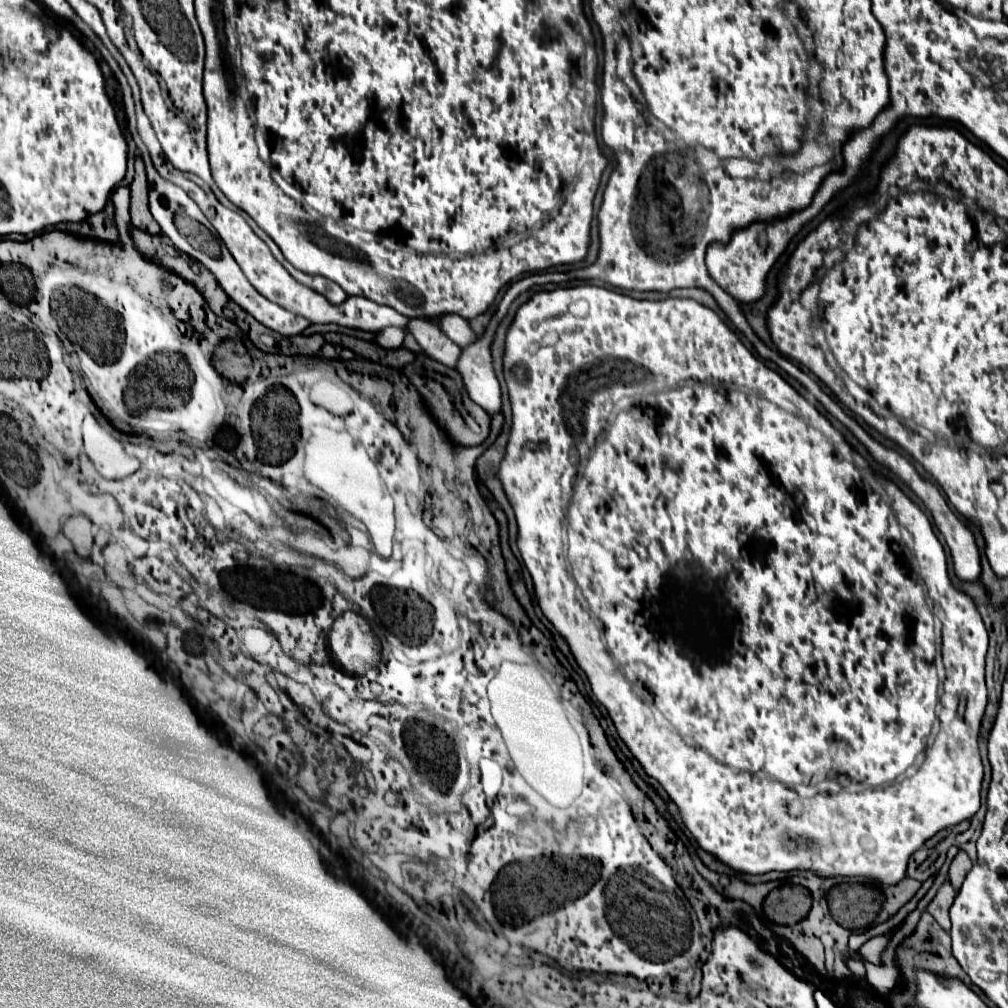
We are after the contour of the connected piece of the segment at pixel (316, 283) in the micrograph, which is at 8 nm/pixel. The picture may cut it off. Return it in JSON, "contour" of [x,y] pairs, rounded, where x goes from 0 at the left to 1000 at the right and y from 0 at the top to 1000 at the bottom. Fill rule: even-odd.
{"contour":[[[265,239],[265,243],[269,245],[269,251],[271,254],[283,265],[297,281],[301,281],[301,283],[305,283],[305,285],[309,285],[309,287],[313,287],[314,291],[318,291],[320,295],[324,295],[328,301],[340,301],[342,297],[344,297],[344,291],[334,283],[334,281],[330,281],[330,279],[326,279],[326,277],[322,277],[322,275],[318,275],[318,273],[303,273],[301,269],[297,269],[297,267],[293,267],[291,263],[289,263],[279,251],[277,245],[269,239]]]}

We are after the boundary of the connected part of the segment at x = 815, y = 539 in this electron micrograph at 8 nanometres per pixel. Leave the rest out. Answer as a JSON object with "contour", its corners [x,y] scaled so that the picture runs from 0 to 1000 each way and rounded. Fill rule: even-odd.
{"contour":[[[576,283],[576,285],[556,285],[556,284],[555,284],[555,285],[553,285],[553,286],[552,286],[552,287],[551,287],[551,288],[549,288],[549,289],[541,289],[541,288],[537,288],[537,289],[533,289],[533,290],[532,290],[532,291],[531,291],[531,292],[530,292],[530,293],[529,293],[529,295],[527,295],[527,297],[525,297],[525,299],[523,299],[523,301],[521,301],[521,303],[519,303],[519,305],[517,305],[517,307],[515,307],[515,309],[513,309],[513,313],[511,313],[511,318],[509,318],[509,322],[507,322],[507,324],[505,324],[505,330],[503,330],[503,340],[501,340],[501,358],[499,358],[499,364],[501,364],[501,376],[503,376],[503,384],[505,384],[505,392],[507,392],[507,406],[509,406],[509,422],[507,422],[507,434],[505,434],[505,441],[503,441],[503,449],[501,449],[501,455],[499,455],[499,459],[497,459],[497,467],[495,467],[495,475],[497,475],[497,479],[499,479],[499,485],[501,485],[501,489],[503,489],[503,493],[505,493],[505,497],[507,497],[507,501],[509,501],[509,505],[511,505],[511,513],[513,513],[513,521],[515,521],[515,547],[517,547],[517,553],[519,553],[519,559],[521,559],[521,563],[523,563],[523,564],[525,564],[525,566],[527,566],[527,570],[529,570],[529,578],[531,578],[531,586],[533,586],[533,592],[535,592],[535,600],[537,600],[537,604],[539,604],[539,608],[541,608],[541,612],[543,612],[543,614],[545,614],[545,616],[547,616],[547,618],[549,618],[549,620],[551,620],[551,624],[553,624],[553,626],[555,626],[555,624],[557,624],[557,626],[555,626],[555,628],[557,628],[557,630],[559,630],[559,632],[561,632],[561,634],[563,634],[563,638],[564,638],[564,642],[566,642],[566,648],[568,648],[568,650],[570,650],[570,654],[572,654],[572,658],[574,658],[574,662],[576,662],[576,664],[578,664],[578,666],[580,666],[580,668],[582,668],[582,674],[584,674],[584,678],[586,678],[586,684],[588,684],[588,688],[590,688],[590,691],[592,691],[592,693],[594,693],[594,695],[596,695],[596,697],[598,697],[598,699],[600,699],[600,701],[602,701],[602,705],[604,705],[604,709],[606,709],[606,713],[608,713],[608,717],[610,717],[610,721],[612,721],[612,725],[614,725],[614,731],[616,731],[616,733],[618,733],[618,735],[620,735],[620,737],[622,737],[622,741],[624,741],[624,743],[626,743],[626,747],[628,747],[628,749],[630,749],[630,751],[632,751],[632,753],[634,753],[634,757],[636,757],[636,759],[638,759],[638,763],[640,763],[640,767],[642,767],[642,769],[644,769],[644,771],[648,771],[648,773],[652,773],[652,775],[654,775],[654,777],[656,777],[656,779],[658,779],[658,783],[660,783],[660,785],[662,785],[662,789],[664,789],[664,791],[666,791],[666,795],[670,795],[670,797],[672,797],[672,801],[674,801],[674,805],[676,805],[676,811],[678,811],[678,816],[680,816],[680,818],[682,818],[682,820],[684,820],[684,824],[686,824],[686,826],[688,826],[688,830],[689,830],[689,832],[691,832],[691,836],[693,836],[693,838],[695,838],[695,840],[697,840],[697,842],[699,842],[699,844],[703,844],[703,846],[707,846],[707,848],[709,848],[709,850],[711,850],[711,852],[715,852],[715,854],[717,854],[717,856],[721,856],[721,858],[723,858],[723,860],[727,860],[727,862],[729,862],[729,864],[735,864],[735,866],[747,866],[747,868],[753,868],[753,866],[761,866],[761,864],[785,864],[785,862],[805,862],[805,864],[809,864],[809,866],[811,866],[811,868],[818,868],[818,870],[828,870],[828,868],[838,868],[838,870],[850,870],[850,868],[858,868],[858,870],[870,870],[870,872],[874,872],[874,874],[876,874],[876,876],[884,876],[884,878],[886,878],[886,876],[890,876],[890,874],[894,874],[894,872],[896,872],[896,870],[898,870],[898,864],[900,864],[900,854],[902,854],[902,850],[904,850],[904,846],[906,846],[906,844],[910,844],[910,842],[912,842],[912,840],[914,840],[914,838],[916,838],[916,836],[918,836],[918,834],[920,834],[920,832],[922,832],[922,830],[926,830],[926,828],[928,828],[928,826],[930,826],[930,824],[932,824],[932,822],[936,822],[936,820],[941,820],[941,818],[949,818],[949,816],[953,816],[953,814],[957,814],[957,813],[961,813],[961,811],[963,811],[963,809],[967,809],[967,807],[969,807],[969,805],[971,805],[971,793],[973,793],[973,791],[971,791],[971,787],[973,787],[973,775],[975,775],[975,755],[973,755],[973,749],[972,749],[972,743],[971,743],[971,732],[972,732],[972,722],[973,722],[973,713],[975,713],[975,710],[976,710],[976,707],[977,707],[977,703],[978,703],[978,700],[979,700],[979,698],[980,698],[980,685],[979,685],[979,681],[978,681],[978,675],[977,675],[977,660],[978,660],[978,650],[979,650],[979,646],[980,646],[980,640],[981,640],[981,631],[980,631],[980,627],[979,627],[979,624],[977,624],[977,620],[975,620],[975,616],[973,616],[973,610],[971,610],[971,606],[969,606],[969,602],[967,602],[967,598],[965,598],[965,596],[963,596],[963,594],[961,594],[961,592],[959,592],[959,590],[957,590],[957,588],[955,588],[955,586],[951,586],[951,584],[947,584],[947,582],[945,582],[945,580],[943,580],[943,578],[941,578],[941,568],[939,568],[939,557],[938,557],[938,549],[936,549],[936,543],[934,543],[934,539],[932,539],[932,537],[930,537],[930,533],[928,533],[928,529],[926,529],[926,523],[924,523],[924,519],[922,519],[922,515],[920,515],[920,511],[918,511],[918,509],[916,509],[916,507],[914,507],[914,505],[912,505],[912,503],[910,503],[910,501],[908,501],[908,499],[904,499],[904,497],[902,497],[902,495],[900,495],[900,493],[898,493],[898,491],[896,491],[896,489],[894,489],[894,487],[892,487],[892,485],[890,485],[890,483],[888,483],[888,481],[886,481],[886,479],[883,479],[883,477],[884,477],[884,476],[882,476],[882,475],[880,475],[880,474],[878,474],[878,473],[877,473],[877,472],[876,472],[876,471],[874,471],[874,470],[872,470],[872,469],[869,469],[869,468],[868,468],[868,467],[866,467],[866,466],[865,466],[865,465],[864,465],[864,464],[863,464],[863,463],[862,463],[862,461],[861,461],[861,460],[860,460],[860,458],[859,458],[859,457],[858,457],[858,456],[857,456],[857,454],[856,454],[856,453],[855,453],[855,452],[854,452],[854,451],[853,451],[853,450],[852,450],[852,449],[851,449],[851,448],[849,448],[849,447],[848,447],[848,446],[847,446],[847,445],[846,445],[846,444],[845,444],[845,443],[842,443],[842,440],[841,440],[841,439],[840,439],[840,438],[839,438],[839,437],[838,437],[838,436],[837,436],[837,434],[834,434],[834,430],[833,430],[833,429],[832,429],[832,428],[831,428],[831,427],[830,427],[830,426],[829,426],[829,427],[828,427],[828,425],[827,425],[827,424],[824,424],[824,420],[822,420],[822,418],[820,418],[820,416],[818,416],[818,414],[817,414],[817,413],[816,413],[816,412],[813,412],[813,410],[811,410],[811,407],[810,407],[810,405],[809,405],[809,404],[808,404],[808,403],[807,403],[807,402],[806,402],[806,401],[804,401],[804,400],[803,400],[803,399],[802,399],[802,398],[801,398],[801,397],[800,397],[800,396],[799,396],[799,395],[798,395],[798,394],[795,394],[795,392],[793,392],[793,390],[791,390],[791,388],[789,388],[789,386],[787,386],[787,384],[785,384],[785,382],[783,382],[783,380],[781,380],[781,378],[779,378],[779,376],[777,376],[777,374],[775,374],[775,372],[773,372],[773,370],[769,370],[769,368],[767,368],[767,366],[763,366],[763,364],[761,364],[761,362],[759,362],[759,360],[755,360],[755,358],[753,358],[753,356],[749,356],[749,354],[747,354],[747,352],[745,352],[745,348],[743,348],[743,346],[741,346],[741,344],[739,344],[739,342],[737,342],[737,340],[735,340],[735,338],[733,338],[733,334],[731,334],[731,332],[729,332],[729,330],[727,330],[727,328],[725,328],[725,326],[723,326],[723,324],[721,324],[721,322],[719,322],[719,320],[717,320],[717,318],[715,318],[715,316],[713,316],[713,313],[711,313],[711,311],[709,311],[709,309],[707,309],[707,307],[703,307],[703,305],[699,305],[699,303],[695,303],[695,301],[691,301],[691,299],[688,299],[688,297],[658,297],[658,299],[634,299],[634,297],[628,297],[628,295],[624,295],[624,293],[621,293],[621,292],[618,292],[618,291],[614,291],[614,290],[612,290],[612,289],[610,289],[610,288],[606,288],[606,287],[602,287],[602,286],[600,286],[600,285],[594,285],[594,284],[592,284],[592,283]],[[632,366],[634,366],[634,368],[636,368],[636,366],[640,366],[640,370],[642,370],[642,372],[646,372],[646,374],[648,374],[648,376],[646,376],[646,382],[648,382],[648,384],[650,384],[650,386],[656,386],[656,390],[652,390],[652,392],[650,392],[650,394],[652,394],[652,398],[654,398],[654,400],[652,400],[652,408],[654,408],[654,412],[656,412],[656,414],[644,414],[644,416],[642,416],[642,414],[634,414],[634,416],[632,416],[632,420],[630,420],[630,422],[624,422],[624,424],[622,424],[622,422],[620,422],[620,424],[618,424],[618,422],[608,422],[608,426],[606,426],[606,428],[604,428],[604,430],[602,430],[602,426],[604,426],[604,424],[606,424],[606,420],[608,420],[608,418],[610,418],[610,416],[612,416],[612,412],[614,412],[614,410],[616,410],[616,408],[624,408],[624,406],[626,406],[626,404],[628,404],[628,402],[630,402],[630,400],[632,400],[632,398],[634,398],[634,392],[630,392],[630,394],[618,394],[618,396],[614,396],[614,394],[616,394],[616,392],[614,392],[614,388],[612,388],[612,382],[610,382],[610,380],[614,380],[614,378],[610,378],[610,376],[628,376],[628,372],[630,372],[630,370],[632,370]],[[570,434],[582,434],[582,436],[580,436],[580,438],[578,438],[578,441],[576,441],[576,438],[570,438]],[[559,515],[561,515],[561,518],[562,518],[562,521],[563,521],[563,524],[563,524],[563,532],[563,532],[563,534],[562,534],[562,535],[561,535],[561,536],[560,536],[560,543],[559,543]],[[574,587],[577,587],[577,590],[578,590],[578,592],[579,592],[579,593],[580,593],[580,595],[581,595],[581,597],[582,597],[582,598],[584,598],[584,604],[588,604],[588,608],[590,608],[590,610],[592,610],[592,612],[594,612],[594,616],[596,616],[596,618],[598,618],[598,630],[596,630],[596,624],[594,624],[594,620],[592,620],[592,618],[590,618],[590,614],[588,614],[588,612],[586,612],[586,608],[584,608],[584,604],[582,604],[582,602],[578,602],[578,600],[574,600],[574,598],[573,598],[573,596],[574,596],[574,595],[573,595],[573,594],[572,594],[572,593],[574,593]],[[933,638],[934,638],[934,648],[936,648],[936,660],[938,660],[938,662],[937,662],[937,664],[938,664],[938,672],[933,672],[933,673],[934,673],[934,675],[935,675],[935,677],[936,677],[936,678],[935,678],[935,680],[933,680],[933,681],[932,681],[932,674],[930,674],[930,666],[928,666],[928,660],[926,660],[926,654],[928,654],[928,648],[930,648],[930,647],[933,647]],[[926,713],[928,713],[928,714],[931,714],[931,715],[934,715],[934,725],[931,725],[931,726],[932,726],[932,727],[931,727],[931,726],[930,726],[930,728],[929,728],[929,729],[930,729],[930,731],[929,731],[929,729],[928,729],[928,737],[927,737],[927,736],[926,736],[926,739],[923,739],[923,740],[924,740],[924,741],[923,741],[923,740],[921,740],[921,741],[920,741],[920,737],[919,737],[919,742],[918,742],[918,743],[917,743],[917,744],[916,744],[916,746],[917,746],[917,745],[918,745],[918,749],[919,749],[919,745],[920,745],[920,751],[918,751],[918,752],[917,752],[917,753],[918,753],[918,755],[917,755],[917,753],[916,753],[916,759],[914,759],[914,761],[912,761],[912,763],[910,763],[910,767],[908,767],[908,769],[906,769],[906,771],[902,771],[902,772],[899,772],[899,773],[894,773],[894,775],[892,775],[892,776],[891,776],[891,777],[884,777],[884,775],[888,775],[888,773],[890,773],[890,771],[892,771],[892,769],[894,769],[894,767],[898,767],[898,763],[900,763],[900,761],[902,761],[902,759],[906,759],[906,755],[908,755],[908,751],[910,751],[910,749],[912,749],[912,745],[914,745],[914,743],[916,743],[916,741],[918,741],[918,735],[920,735],[920,729],[922,729],[922,730],[923,730],[923,729],[924,729],[924,726],[923,726],[923,728],[922,728],[922,725],[925,725],[925,721],[924,721],[924,717],[926,717],[926,718],[927,718],[927,716],[926,716]],[[828,769],[840,769],[840,771],[842,771],[842,773],[846,773],[846,775],[852,775],[852,777],[858,777],[858,779],[862,779],[862,781],[860,781],[860,783],[856,783],[856,785],[852,785],[852,787],[846,787],[846,789],[844,789],[844,787],[832,787],[832,789],[824,789],[824,787],[813,787],[813,789],[811,789],[811,791],[809,791],[809,799],[811,799],[811,803],[807,803],[807,811],[783,811],[783,797],[785,797],[785,795],[789,795],[789,793],[791,793],[791,787],[789,787],[789,783],[787,783],[787,779],[793,779],[793,777],[811,777],[811,775],[816,775],[816,773],[824,773],[824,771],[828,771]]]}

